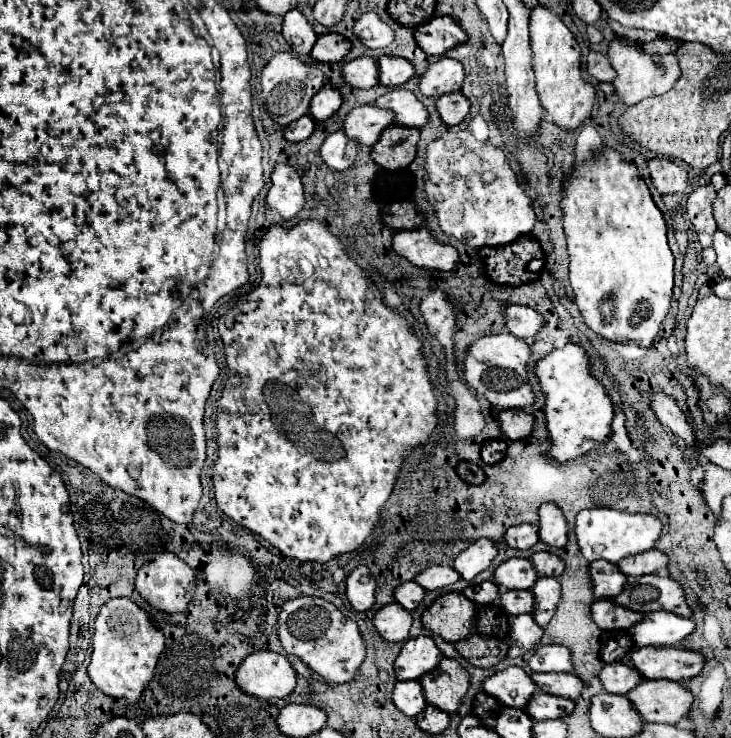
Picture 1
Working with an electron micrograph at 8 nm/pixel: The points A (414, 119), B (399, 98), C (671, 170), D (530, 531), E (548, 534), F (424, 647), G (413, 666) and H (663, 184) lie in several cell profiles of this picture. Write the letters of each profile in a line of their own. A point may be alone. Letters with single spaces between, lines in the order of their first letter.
A B
C H
D
E
F G

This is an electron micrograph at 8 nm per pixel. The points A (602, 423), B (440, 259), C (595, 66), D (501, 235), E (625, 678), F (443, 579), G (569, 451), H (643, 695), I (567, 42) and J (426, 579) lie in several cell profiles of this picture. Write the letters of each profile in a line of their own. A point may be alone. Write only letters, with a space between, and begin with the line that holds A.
A G
B
C
D
E
F J
H
I

